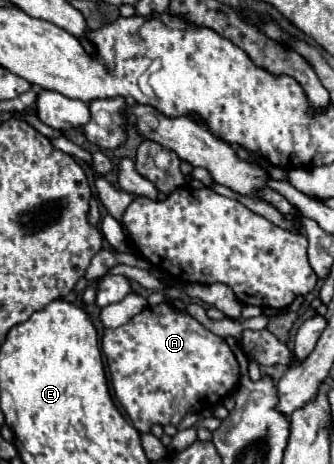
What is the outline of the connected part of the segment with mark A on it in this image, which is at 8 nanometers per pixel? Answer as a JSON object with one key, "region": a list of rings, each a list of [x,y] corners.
{"region":[[[169,302],[147,306],[137,316],[133,316],[127,324],[105,330],[103,352],[109,362],[115,396],[125,408],[125,412],[129,414],[133,426],[141,434],[151,432],[151,426],[155,424],[179,426],[179,422],[187,414],[201,412],[205,408],[213,408],[221,404],[229,394],[235,392],[241,378],[239,362],[231,352],[231,348],[227,346],[227,342],[215,336],[213,332],[209,332],[203,324],[199,324],[189,314],[177,310]]]}

